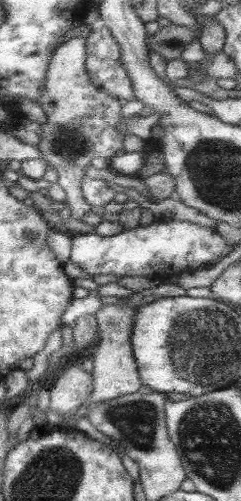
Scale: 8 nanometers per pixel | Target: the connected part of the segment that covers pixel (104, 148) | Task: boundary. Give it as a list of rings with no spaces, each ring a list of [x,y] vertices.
[[[72,37],[62,42],[50,56],[43,91],[35,102],[45,113],[45,123],[40,143],[35,146],[42,154],[40,156],[45,169],[57,172],[57,186],[65,192],[64,203],[70,209],[70,218],[81,221],[85,212],[90,211],[90,205],[81,194],[82,168],[89,165],[92,158],[111,157],[123,151],[121,141],[123,133],[113,129],[122,116],[121,103],[109,98],[103,90],[91,86],[90,76],[86,73],[85,49],[83,37]]]

